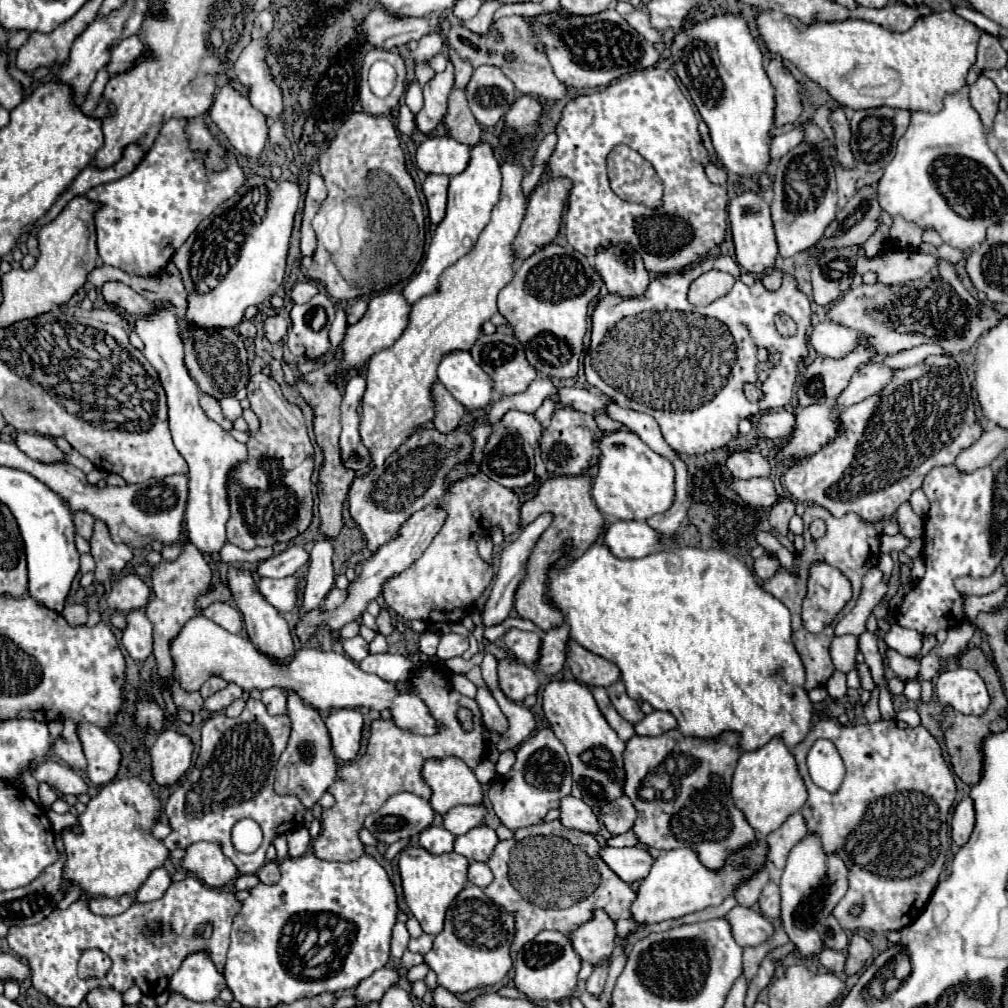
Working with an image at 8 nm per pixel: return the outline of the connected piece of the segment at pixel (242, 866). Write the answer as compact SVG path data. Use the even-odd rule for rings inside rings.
M247 699L243 713L235 719L225 713L207 719L201 729L201 749L195 767L169 797L163 811L171 825L171 833L163 839L165 847L187 849L197 841L217 843L241 875L257 873L265 865L265 851L271 841L281 833L303 827L305 809L301 801L295 795L277 795L273 789L275 765L287 747L289 725L287 715L269 715L265 705L255 699ZM243 817L255 819L263 829L263 843L251 855L235 851L231 843L231 827Z

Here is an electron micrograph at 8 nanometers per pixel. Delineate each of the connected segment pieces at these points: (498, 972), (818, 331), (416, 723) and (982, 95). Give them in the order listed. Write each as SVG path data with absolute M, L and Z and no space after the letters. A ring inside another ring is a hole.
M467 885L451 903L445 915L445 929L435 937L425 963L437 973L437 981L451 993L467 993L499 983L511 969L511 935L515 917L497 907L481 887ZM459 927L459 929L457 929Z
M821 321L821 323L813 325L807 341L809 341L811 349L817 351L821 357L839 359L857 347L859 335L847 327L835 325L831 321Z
M195 615L179 635L171 641L169 653L173 657L173 673L169 679L161 679L157 683L157 689L173 689L177 683L183 691L197 691L203 681L217 675L225 681L231 681L239 685L241 689L267 689L267 687L283 687L297 691L305 703L319 711L327 709L343 709L343 707L369 707L369 709L389 709L393 715L393 723L399 729L417 733L417 735L435 735L443 727L441 723L431 715L425 701L415 693L411 683L405 685L405 689L399 689L395 683L385 681L373 673L361 671L349 657L335 653L335 651L323 651L323 649L311 649L303 647L295 651L295 657L289 665L279 665L271 661L269 657L263 657L249 639L241 635L233 635L215 621L207 619L205 615Z
M979 77L977 83L971 87L969 99L971 99L973 109L979 113L983 127L991 131L995 113L999 109L999 89L995 87L995 83L987 77Z

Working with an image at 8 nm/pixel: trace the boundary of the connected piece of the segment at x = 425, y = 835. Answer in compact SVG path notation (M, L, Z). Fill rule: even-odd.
M427 827L421 833L419 839L421 847L425 847L427 851L441 855L441 853L451 853L453 851L453 843L455 843L455 835L447 833L447 829L443 827Z

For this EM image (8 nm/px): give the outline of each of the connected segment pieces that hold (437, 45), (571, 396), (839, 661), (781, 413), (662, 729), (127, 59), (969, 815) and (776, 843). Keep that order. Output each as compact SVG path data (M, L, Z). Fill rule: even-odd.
M431 31L431 33L427 33L425 37L419 39L417 49L413 51L413 57L415 57L417 61L427 61L429 57L441 53L443 49L445 49L445 45L443 45L441 35L439 35L437 31Z
M559 387L557 395L559 395L561 407L571 407L571 409L585 411L585 413L593 413L595 409L603 409L609 403L609 399L601 393L591 393L591 391L575 389L575 387Z
M852 634L835 637L831 643L831 659L837 671L849 673L855 667L855 653L857 653L857 637Z
M779 409L775 413L763 413L757 419L757 431L769 439L781 439L781 437L789 437L793 423L795 423L793 413Z
M653 711L635 723L635 733L637 735L663 735L675 727L677 727L677 721L671 713Z
M133 35L133 37L129 37L129 39L123 39L123 41L113 49L111 61L109 61L109 65L107 65L109 73L111 73L111 75L117 75L117 73L121 73L121 71L127 71L127 69L133 65L133 61L135 61L137 57L141 57L143 53L147 53L147 49L143 47L143 43L141 43L141 39L139 39L137 35Z
M963 797L953 811L951 817L951 839L955 841L957 847L963 847L975 827L975 811L973 811L973 801L969 797Z
M793 813L777 831L769 833L765 837L767 843L767 859L783 869L785 867L785 859L789 855L789 851L807 835L807 827L803 821L801 813Z

